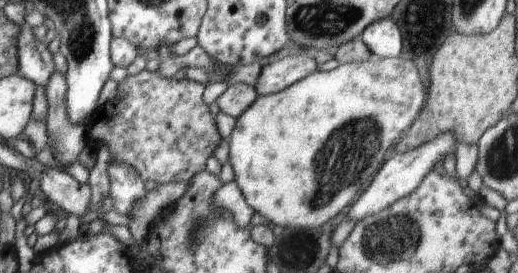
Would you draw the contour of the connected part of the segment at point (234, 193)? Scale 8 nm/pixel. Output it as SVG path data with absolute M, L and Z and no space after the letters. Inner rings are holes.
M236 181L223 184L212 196L214 210L226 210L234 216L234 222L238 228L251 227L250 219L255 210L252 210Z

